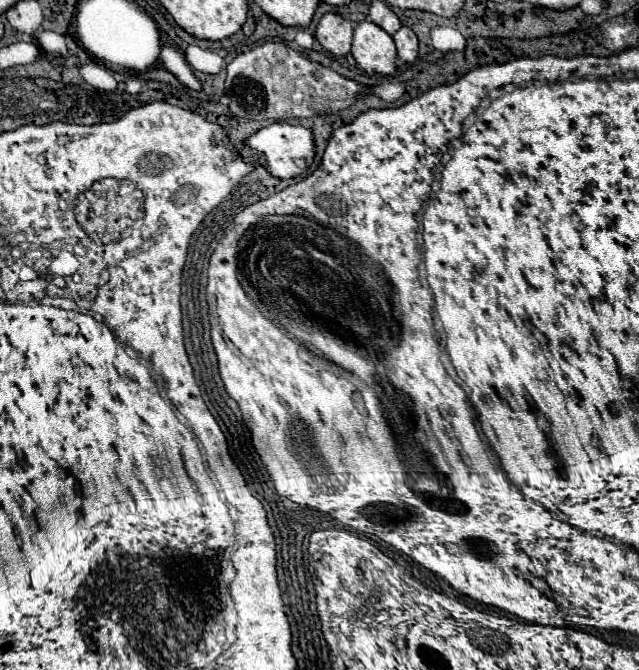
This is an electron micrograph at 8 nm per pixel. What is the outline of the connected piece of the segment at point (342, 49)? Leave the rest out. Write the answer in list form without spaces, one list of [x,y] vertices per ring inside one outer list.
[[[325,14],[317,24],[315,38],[327,52],[335,56],[347,56],[353,44],[353,28],[355,24],[343,16]]]

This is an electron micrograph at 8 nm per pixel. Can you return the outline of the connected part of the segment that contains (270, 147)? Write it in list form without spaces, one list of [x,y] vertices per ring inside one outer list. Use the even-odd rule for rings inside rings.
[[[273,122],[273,124],[261,128],[247,140],[247,144],[267,156],[267,170],[277,178],[295,178],[295,176],[303,174],[313,164],[313,158],[315,158],[313,132],[309,128],[293,126],[287,122]]]

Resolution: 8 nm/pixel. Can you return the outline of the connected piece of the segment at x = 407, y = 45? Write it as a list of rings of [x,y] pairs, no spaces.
[[[403,26],[395,36],[393,36],[395,44],[397,44],[397,52],[399,58],[403,62],[415,62],[417,60],[417,52],[419,52],[419,40],[415,36],[415,32],[409,26]]]

